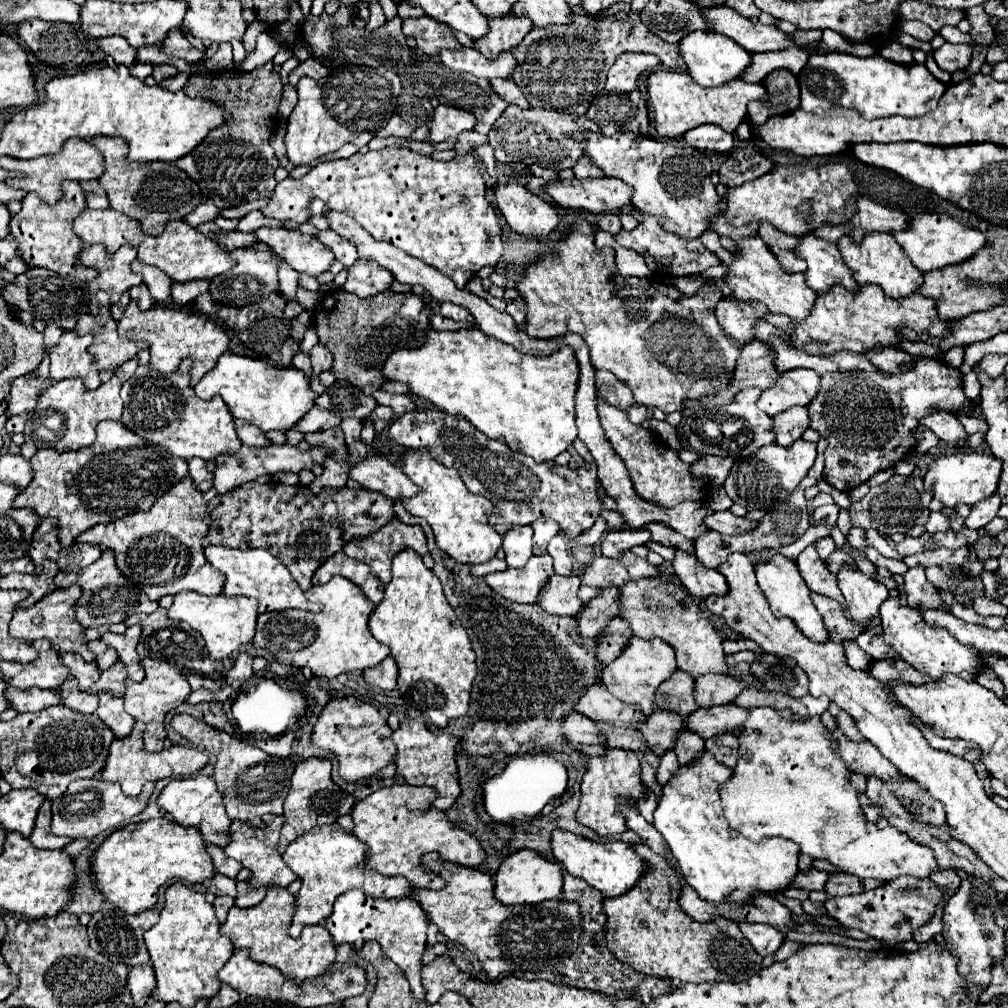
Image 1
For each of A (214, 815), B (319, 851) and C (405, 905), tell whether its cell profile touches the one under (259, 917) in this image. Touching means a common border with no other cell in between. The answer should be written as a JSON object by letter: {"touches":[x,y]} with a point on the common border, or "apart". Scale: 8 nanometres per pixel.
{"A":"apart","B":{"touches":[290,922]},"C":{"touches":[329,934]}}

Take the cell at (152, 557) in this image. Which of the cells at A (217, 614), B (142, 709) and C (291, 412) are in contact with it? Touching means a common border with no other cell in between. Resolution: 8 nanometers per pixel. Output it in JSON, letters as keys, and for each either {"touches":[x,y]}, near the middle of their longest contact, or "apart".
{"A":{"touches":[198,593]},"B":"apart","C":"apart"}

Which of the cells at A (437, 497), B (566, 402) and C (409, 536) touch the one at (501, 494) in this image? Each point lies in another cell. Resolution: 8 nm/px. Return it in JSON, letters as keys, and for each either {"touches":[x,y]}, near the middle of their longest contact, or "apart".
{"A":{"touches":[463,483]},"B":{"touches":[496,438]},"C":"apart"}

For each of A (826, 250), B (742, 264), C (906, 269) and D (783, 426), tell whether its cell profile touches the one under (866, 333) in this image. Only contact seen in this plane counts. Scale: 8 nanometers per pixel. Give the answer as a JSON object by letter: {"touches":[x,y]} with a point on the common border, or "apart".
{"A":{"touches":[841,285]},"B":{"touches":[808,313]},"C":{"touches":[885,292]},"D":"apart"}

